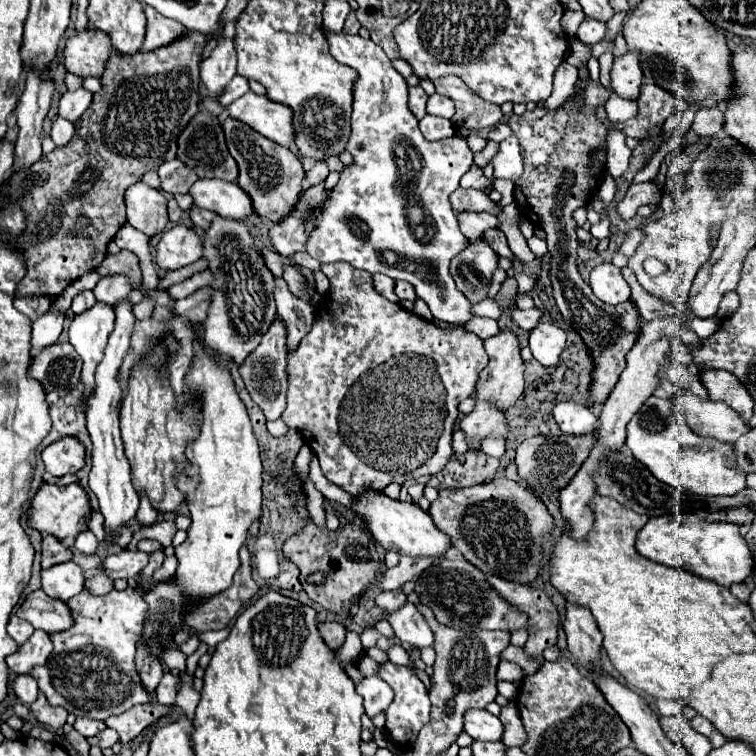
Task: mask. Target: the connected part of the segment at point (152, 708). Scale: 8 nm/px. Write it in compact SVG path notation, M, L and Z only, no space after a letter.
M150 701L146 705L132 707L132 709L120 713L120 715L108 717L104 723L106 723L106 727L112 727L112 729L118 731L122 743L128 743L136 735L140 735L142 729L146 729L148 725L152 725L154 721L158 721L168 711L170 711L170 707L164 707L158 701Z

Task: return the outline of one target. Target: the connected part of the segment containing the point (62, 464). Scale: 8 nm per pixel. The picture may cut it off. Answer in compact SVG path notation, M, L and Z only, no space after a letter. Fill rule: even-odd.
M62 437L50 443L42 453L44 469L52 477L62 477L68 473L76 473L84 467L84 447L74 437Z

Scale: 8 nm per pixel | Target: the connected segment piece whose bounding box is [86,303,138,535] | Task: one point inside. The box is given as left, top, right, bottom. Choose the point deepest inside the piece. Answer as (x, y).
(109, 479)

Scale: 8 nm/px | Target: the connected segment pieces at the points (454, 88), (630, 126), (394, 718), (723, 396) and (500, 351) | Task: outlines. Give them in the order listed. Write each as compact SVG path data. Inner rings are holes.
M456 75L440 77L440 79L434 79L432 83L436 87L436 93L446 95L454 101L454 105L456 105L456 115L452 117L454 127L490 129L494 125L492 121L502 119L502 111L498 105L492 105L492 103L480 99Z
M656 84L642 85L640 94L642 95L638 99L638 115L632 121L612 125L614 129L632 135L636 139L644 139L654 125L666 123L674 115L674 105L676 105L676 115L684 113L688 107L676 95L664 91L662 87L656 87Z
M384 663L380 665L378 677L384 679L392 691L394 691L394 701L390 703L390 707L386 709L386 731L390 733L390 737L398 743L398 745L412 745L420 733L420 727L424 727L424 723L428 721L430 715L430 699L428 699L428 689L424 687L424 683L414 675L412 669L406 667L398 667L394 663Z
M704 371L704 373L700 373L700 379L702 379L704 387L708 389L710 399L724 401L744 421L748 421L752 417L754 401L732 373L728 373L728 371Z
M502 331L496 337L490 337L484 341L486 353L490 357L490 363L486 369L480 371L476 389L474 389L474 399L476 401L488 401L492 407L498 411L506 411L516 403L516 399L524 391L524 359L520 357L520 347L518 347L518 337L510 331Z

